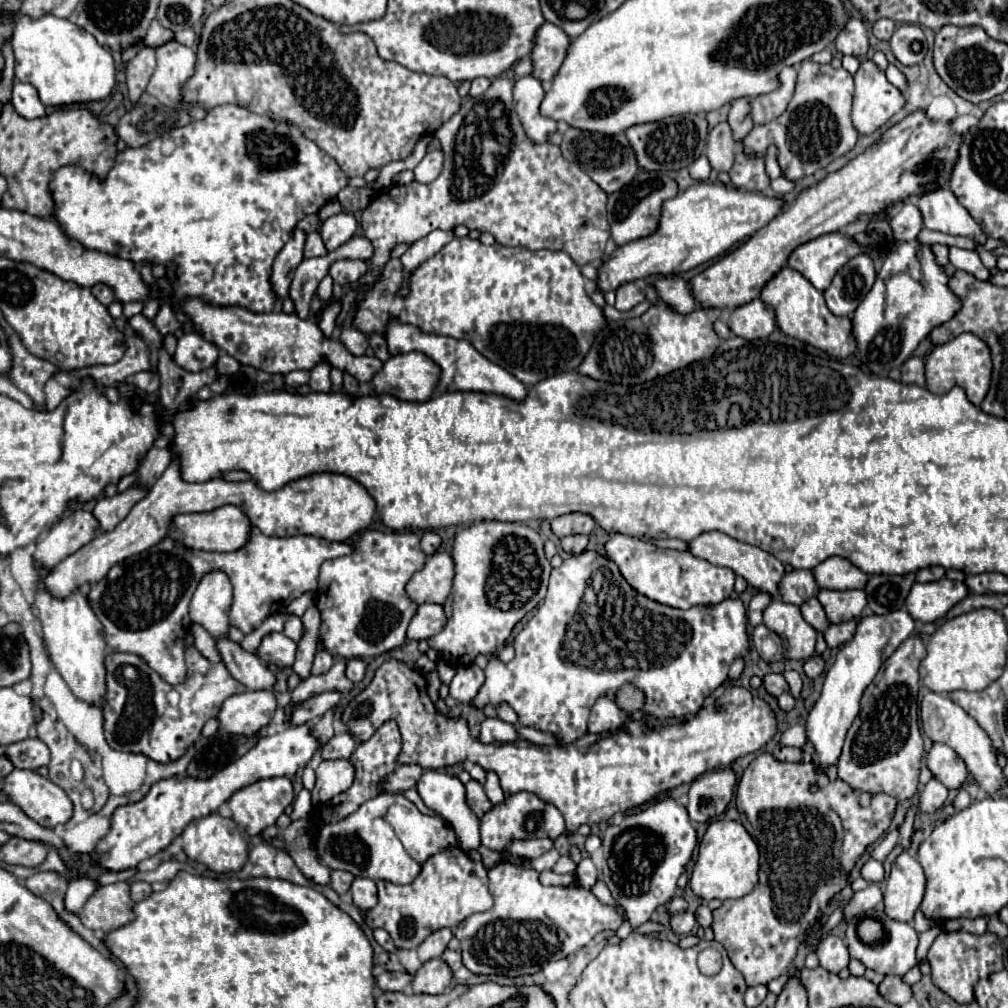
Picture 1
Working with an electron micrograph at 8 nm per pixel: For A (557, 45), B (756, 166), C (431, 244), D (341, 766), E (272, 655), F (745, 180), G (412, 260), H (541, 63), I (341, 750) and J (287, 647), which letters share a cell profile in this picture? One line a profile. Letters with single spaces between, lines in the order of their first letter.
A H
B F
C G
D
E J
I

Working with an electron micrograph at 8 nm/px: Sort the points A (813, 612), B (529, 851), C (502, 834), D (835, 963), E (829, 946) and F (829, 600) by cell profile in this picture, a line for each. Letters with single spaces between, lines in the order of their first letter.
A
B
C
D E
F

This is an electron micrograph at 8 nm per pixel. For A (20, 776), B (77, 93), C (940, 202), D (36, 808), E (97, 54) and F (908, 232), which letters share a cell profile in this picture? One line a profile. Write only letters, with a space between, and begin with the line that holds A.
A D
B E
C
F

